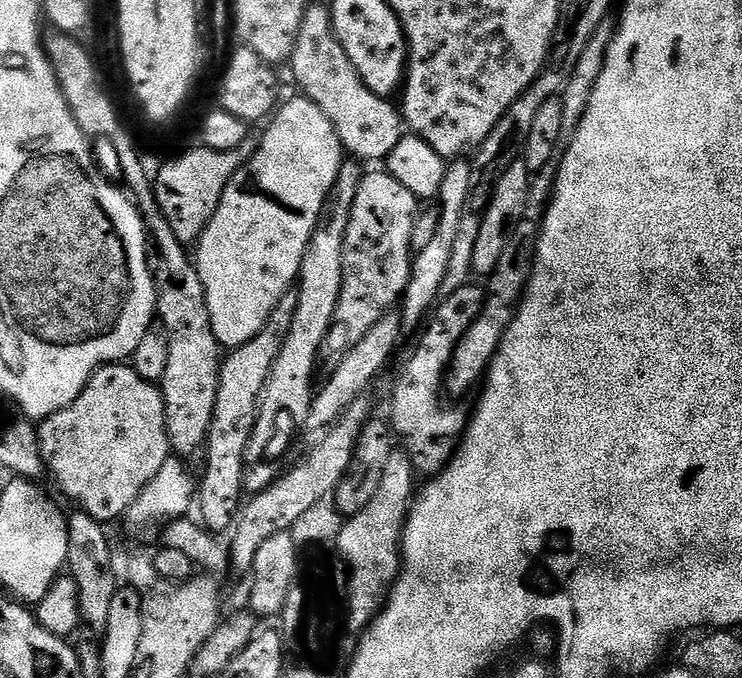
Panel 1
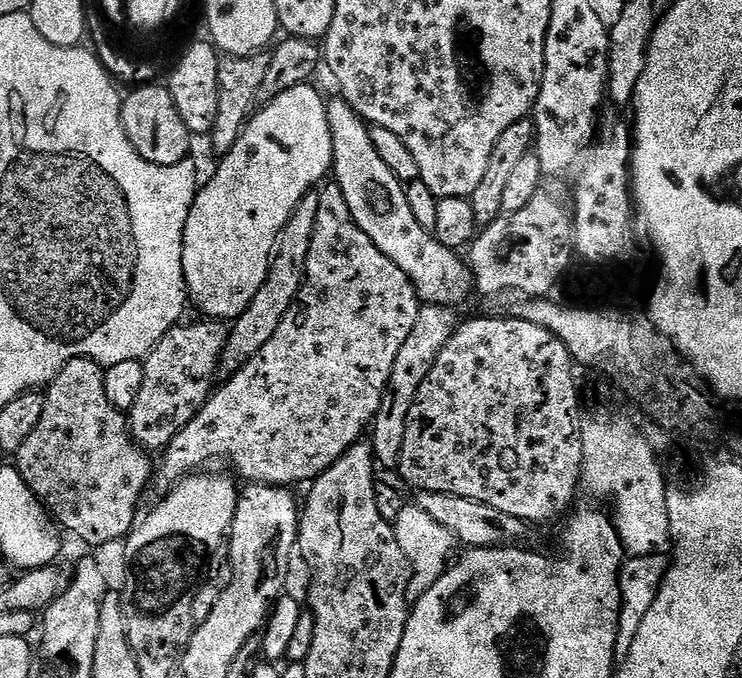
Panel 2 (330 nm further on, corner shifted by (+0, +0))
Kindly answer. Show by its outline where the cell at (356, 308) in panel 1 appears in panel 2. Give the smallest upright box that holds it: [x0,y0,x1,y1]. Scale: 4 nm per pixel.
[158,182,422,486]

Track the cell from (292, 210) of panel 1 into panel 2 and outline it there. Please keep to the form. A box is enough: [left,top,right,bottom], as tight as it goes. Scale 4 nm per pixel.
[182,83,332,322]

